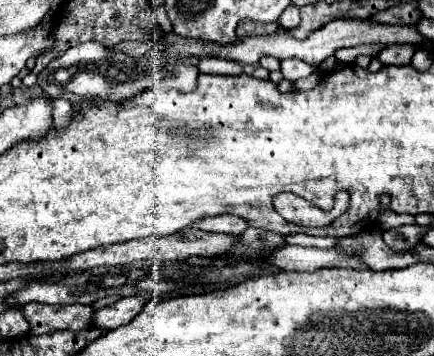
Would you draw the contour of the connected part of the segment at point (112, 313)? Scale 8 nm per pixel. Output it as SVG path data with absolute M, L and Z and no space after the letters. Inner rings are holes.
M124 297L110 307L102 307L94 311L92 325L98 329L108 329L108 331L116 329L120 325L130 323L142 311L142 307L144 307L142 297Z

